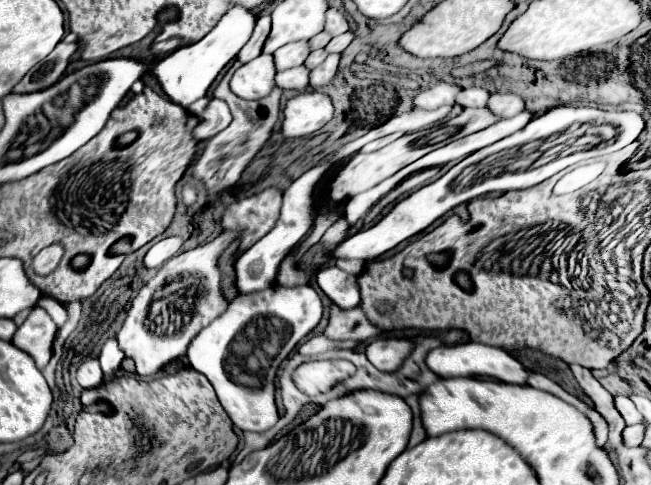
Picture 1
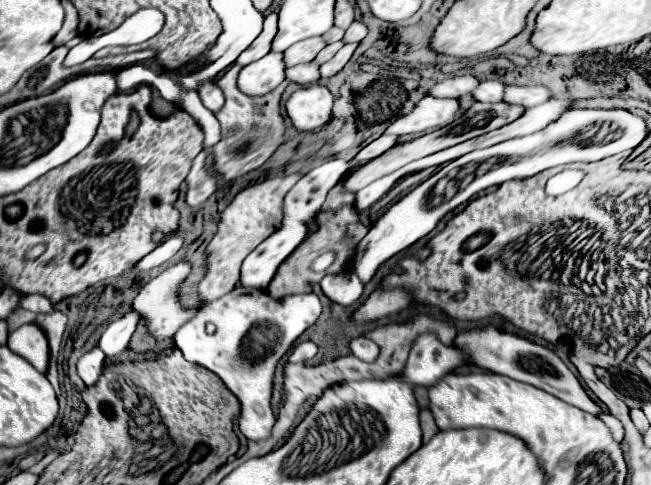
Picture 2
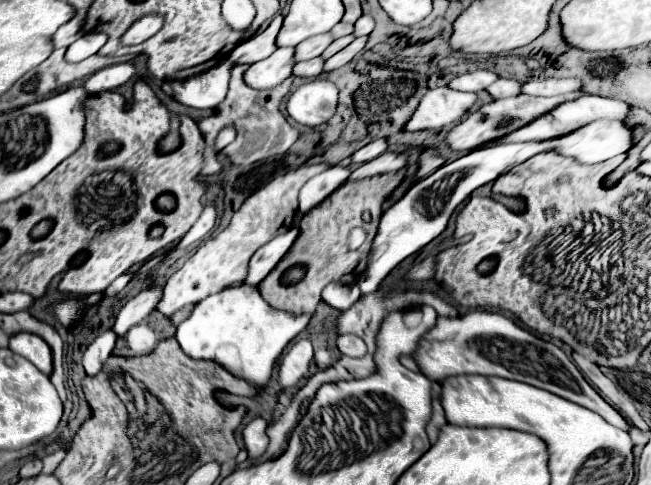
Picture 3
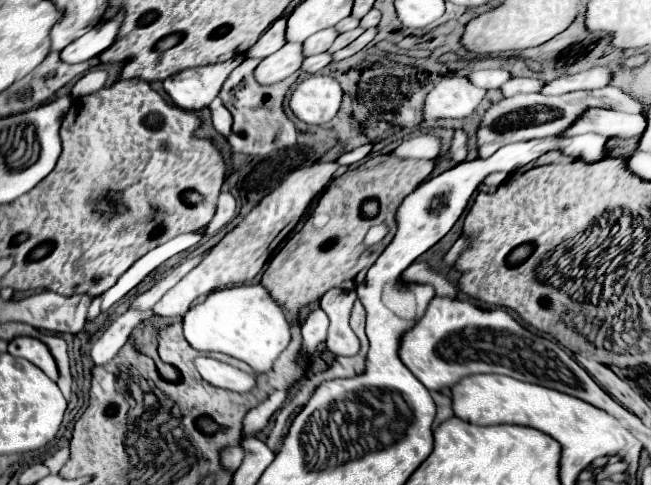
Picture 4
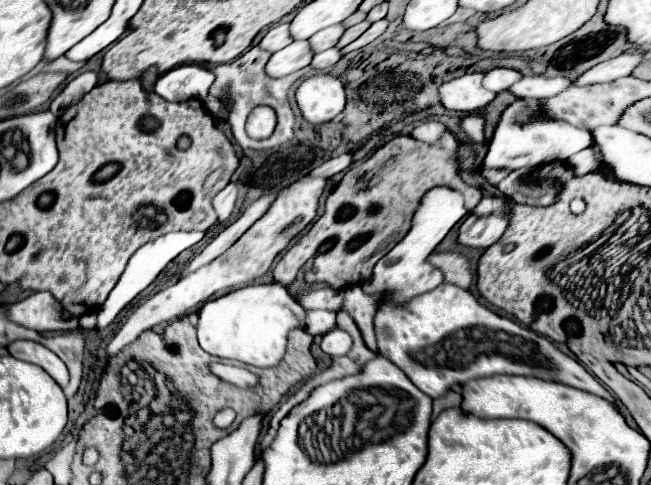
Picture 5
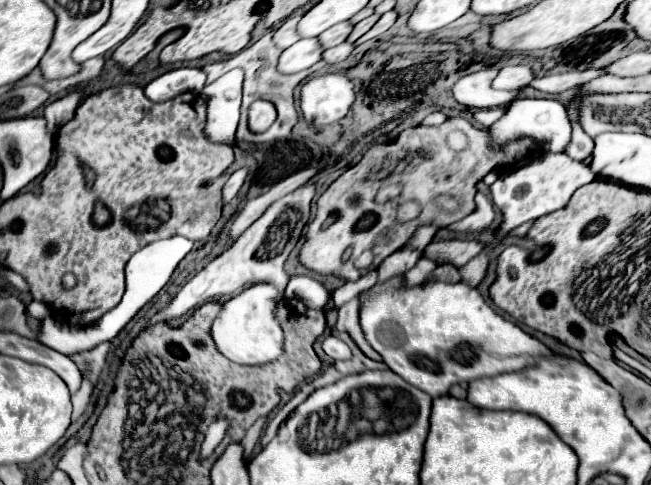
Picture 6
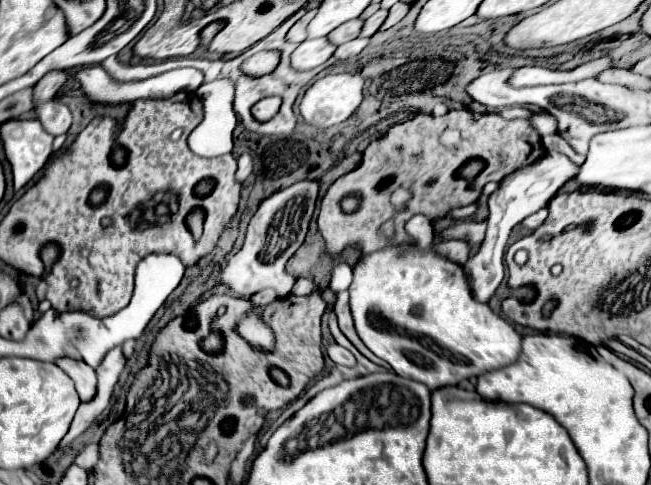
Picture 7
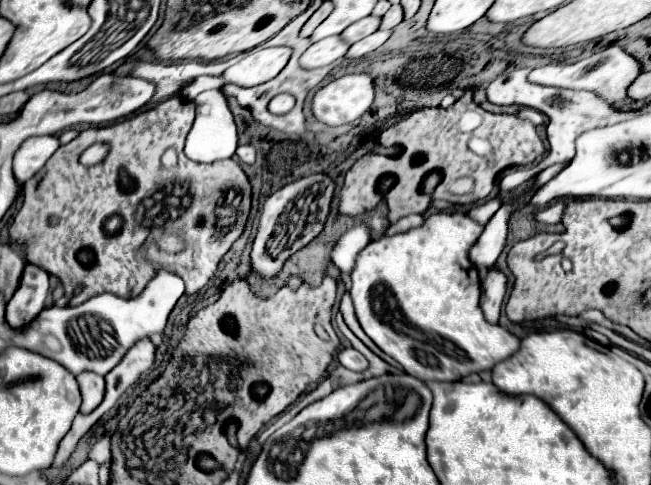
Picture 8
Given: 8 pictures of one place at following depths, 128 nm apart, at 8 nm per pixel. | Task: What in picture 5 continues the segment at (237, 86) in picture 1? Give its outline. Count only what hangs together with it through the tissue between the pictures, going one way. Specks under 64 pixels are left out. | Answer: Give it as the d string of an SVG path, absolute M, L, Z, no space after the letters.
M296 40L290 46L272 54L272 58L266 64L266 74L270 78L288 76L292 72L306 68L312 62L312 56L314 56L314 52L312 52L308 40Z

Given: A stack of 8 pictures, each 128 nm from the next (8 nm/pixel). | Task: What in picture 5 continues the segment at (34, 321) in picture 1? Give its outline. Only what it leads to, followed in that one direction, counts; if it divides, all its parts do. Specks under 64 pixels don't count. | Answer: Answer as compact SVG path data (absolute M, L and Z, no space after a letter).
M16 340L8 346L10 356L24 360L24 362L32 362L38 364L40 368L44 368L62 388L66 388L68 380L70 380L70 372L66 368L66 364L46 346L30 342L30 340Z

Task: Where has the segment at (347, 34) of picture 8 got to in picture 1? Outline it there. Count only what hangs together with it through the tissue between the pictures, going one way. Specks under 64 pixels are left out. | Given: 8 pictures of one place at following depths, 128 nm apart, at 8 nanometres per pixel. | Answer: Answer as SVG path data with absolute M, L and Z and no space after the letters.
M308 40L286 44L286 46L282 46L274 52L276 70L288 70L288 68L294 68L294 66L302 66L304 60L308 58L308 54L310 54Z

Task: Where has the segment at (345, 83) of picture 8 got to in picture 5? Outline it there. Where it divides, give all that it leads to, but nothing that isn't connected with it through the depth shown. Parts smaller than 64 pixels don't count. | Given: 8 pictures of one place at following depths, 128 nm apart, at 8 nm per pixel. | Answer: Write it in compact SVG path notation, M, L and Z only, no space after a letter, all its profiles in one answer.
M332 74L310 76L298 86L296 102L310 124L330 122L346 106L344 84Z

